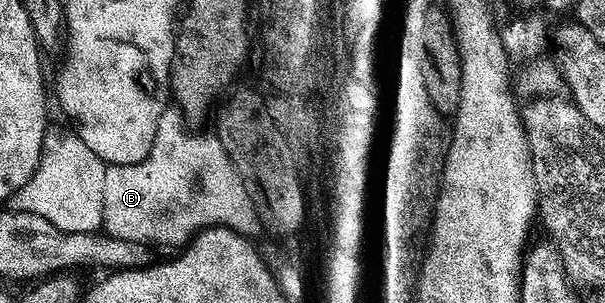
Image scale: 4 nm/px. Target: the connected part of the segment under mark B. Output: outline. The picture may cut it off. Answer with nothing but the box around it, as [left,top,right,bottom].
[100,123,218,246]

